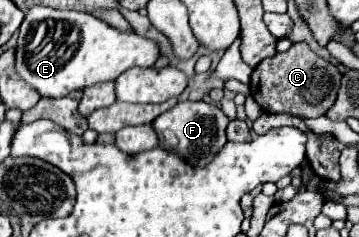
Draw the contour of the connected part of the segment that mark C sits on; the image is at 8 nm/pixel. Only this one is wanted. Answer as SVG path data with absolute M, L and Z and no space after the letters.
M296 42L288 52L266 58L254 68L250 90L264 112L286 112L292 116L318 118L324 116L336 102L340 80L342 74L332 62L312 52L306 42Z

